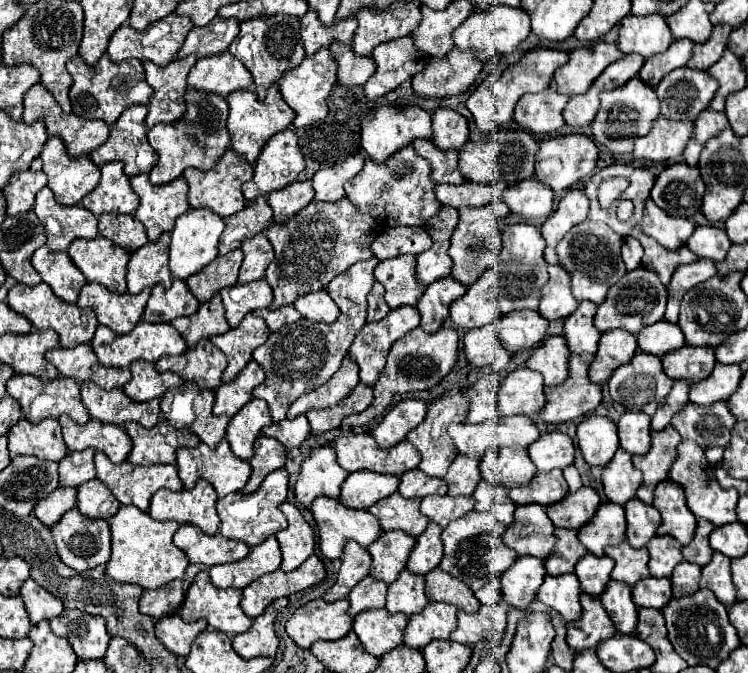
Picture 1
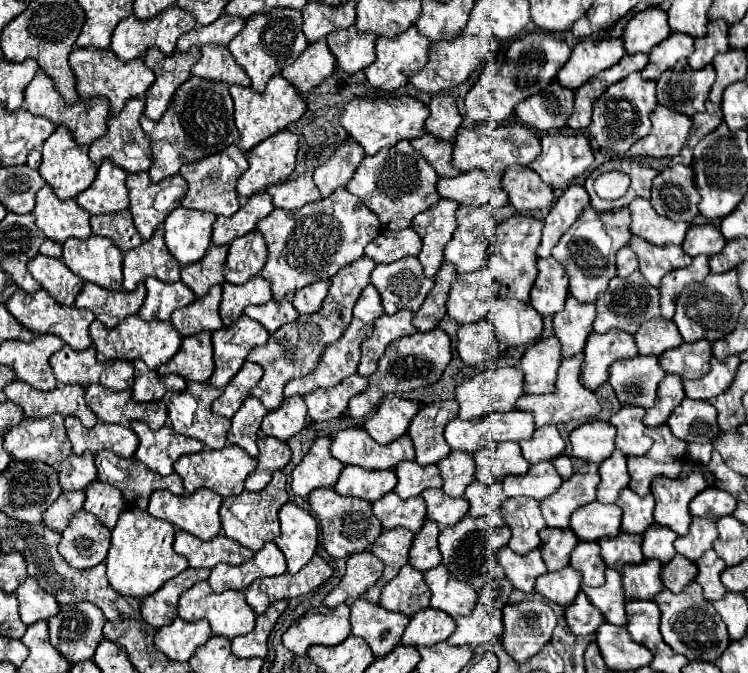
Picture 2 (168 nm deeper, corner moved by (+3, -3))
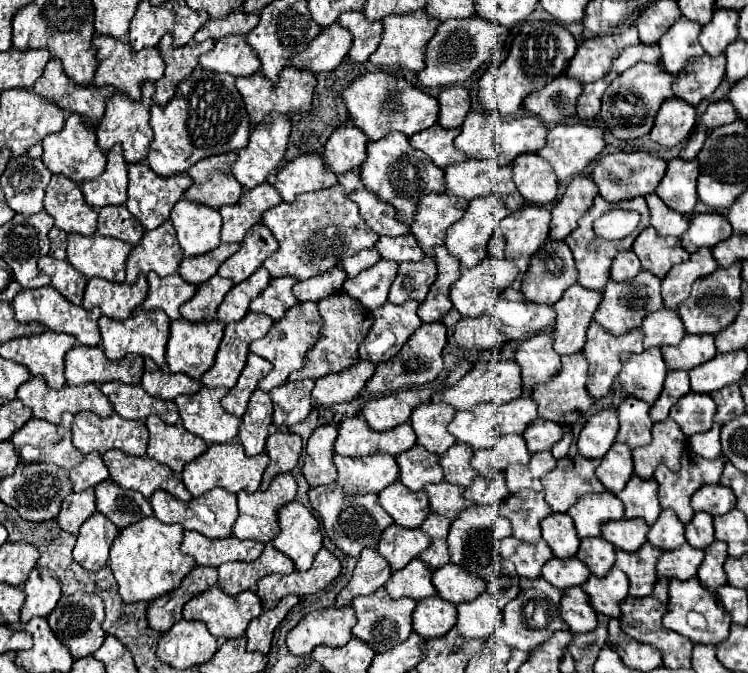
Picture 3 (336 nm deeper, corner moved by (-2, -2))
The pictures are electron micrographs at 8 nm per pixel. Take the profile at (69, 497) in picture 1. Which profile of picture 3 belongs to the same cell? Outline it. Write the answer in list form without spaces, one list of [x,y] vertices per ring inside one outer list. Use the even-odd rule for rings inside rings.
[[[88,488],[84,492],[72,492],[70,496],[64,498],[60,514],[56,518],[58,526],[66,532],[78,534],[80,526],[96,512],[96,502],[94,502],[94,488]]]

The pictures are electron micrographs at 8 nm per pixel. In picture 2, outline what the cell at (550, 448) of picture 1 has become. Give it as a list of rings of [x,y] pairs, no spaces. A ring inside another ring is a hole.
[[[545,425],[535,429],[533,439],[521,441],[519,445],[529,465],[535,465],[539,461],[553,461],[565,451],[565,441],[561,439],[555,425]]]

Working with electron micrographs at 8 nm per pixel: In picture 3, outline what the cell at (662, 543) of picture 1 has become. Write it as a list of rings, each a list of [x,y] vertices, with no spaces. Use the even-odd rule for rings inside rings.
[[[670,508],[662,510],[656,524],[650,526],[648,542],[652,546],[662,548],[662,550],[672,550],[672,548],[678,548],[686,542],[684,524],[680,524],[678,516]]]

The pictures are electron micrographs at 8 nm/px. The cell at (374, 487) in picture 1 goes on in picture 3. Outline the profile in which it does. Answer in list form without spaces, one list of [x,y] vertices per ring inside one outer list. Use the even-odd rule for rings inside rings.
[[[376,452],[372,456],[356,458],[334,454],[332,460],[338,470],[336,484],[340,484],[348,494],[378,494],[398,480],[398,466],[390,454]]]

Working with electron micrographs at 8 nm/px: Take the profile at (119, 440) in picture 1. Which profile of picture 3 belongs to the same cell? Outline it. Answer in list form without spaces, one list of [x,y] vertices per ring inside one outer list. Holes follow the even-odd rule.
[[[80,412],[74,416],[72,440],[74,440],[74,446],[84,454],[90,454],[90,452],[104,454],[106,450],[116,448],[116,450],[122,450],[124,454],[130,454],[130,456],[144,456],[146,446],[148,446],[148,428],[146,428],[144,420],[130,422],[118,414],[112,414],[108,418],[100,418],[92,412]]]

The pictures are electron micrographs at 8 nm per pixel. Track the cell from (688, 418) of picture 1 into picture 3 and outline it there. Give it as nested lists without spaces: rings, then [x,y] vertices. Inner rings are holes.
[[[688,392],[688,396],[682,396],[672,406],[670,418],[682,428],[686,436],[694,436],[700,432],[708,432],[712,428],[714,412],[716,412],[716,404],[710,396]]]

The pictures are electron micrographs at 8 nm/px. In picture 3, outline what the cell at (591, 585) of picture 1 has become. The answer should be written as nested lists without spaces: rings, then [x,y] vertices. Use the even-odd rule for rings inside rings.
[[[588,538],[582,540],[580,550],[576,554],[588,568],[592,574],[596,576],[606,576],[610,572],[610,568],[614,566],[614,548],[612,544],[608,544],[608,540],[604,538]]]

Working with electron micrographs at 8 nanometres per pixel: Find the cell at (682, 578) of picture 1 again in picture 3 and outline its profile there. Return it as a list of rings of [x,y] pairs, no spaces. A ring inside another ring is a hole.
[[[682,544],[680,548],[674,548],[672,552],[662,552],[656,564],[656,572],[658,576],[688,580],[696,576],[702,560],[704,560],[704,550],[692,548],[690,544]]]

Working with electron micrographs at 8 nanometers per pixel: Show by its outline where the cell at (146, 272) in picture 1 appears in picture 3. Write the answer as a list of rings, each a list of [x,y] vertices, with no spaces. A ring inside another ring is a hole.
[[[166,220],[156,230],[146,230],[140,244],[132,248],[126,260],[126,282],[136,282],[138,274],[148,274],[150,270],[158,276],[170,276],[178,272],[184,252],[178,244],[173,225]]]

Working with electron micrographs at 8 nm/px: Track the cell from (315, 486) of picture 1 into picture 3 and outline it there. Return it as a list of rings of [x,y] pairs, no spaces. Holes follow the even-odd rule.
[[[324,424],[314,430],[306,444],[304,456],[304,478],[310,486],[322,486],[336,480],[336,468],[332,464],[334,456],[334,440],[338,436],[338,428],[334,424]]]

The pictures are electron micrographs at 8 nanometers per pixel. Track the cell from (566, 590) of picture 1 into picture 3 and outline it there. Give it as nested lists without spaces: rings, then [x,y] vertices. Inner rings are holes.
[[[554,556],[552,560],[548,560],[548,564],[544,564],[542,576],[552,586],[564,590],[564,588],[570,588],[570,586],[582,586],[584,580],[588,580],[590,570],[576,556],[568,558],[568,560],[560,560],[560,558]]]

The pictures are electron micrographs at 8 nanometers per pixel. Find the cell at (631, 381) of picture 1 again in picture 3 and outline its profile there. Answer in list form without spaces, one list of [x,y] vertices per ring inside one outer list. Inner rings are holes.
[[[650,348],[640,354],[624,354],[620,356],[622,370],[618,374],[624,390],[648,404],[656,402],[662,390],[662,382],[666,378],[666,364],[662,360],[660,348]]]

